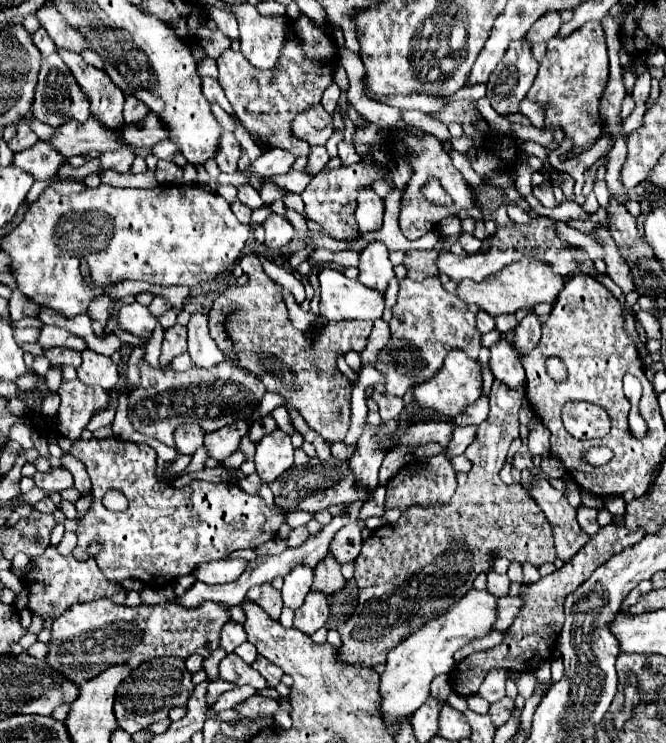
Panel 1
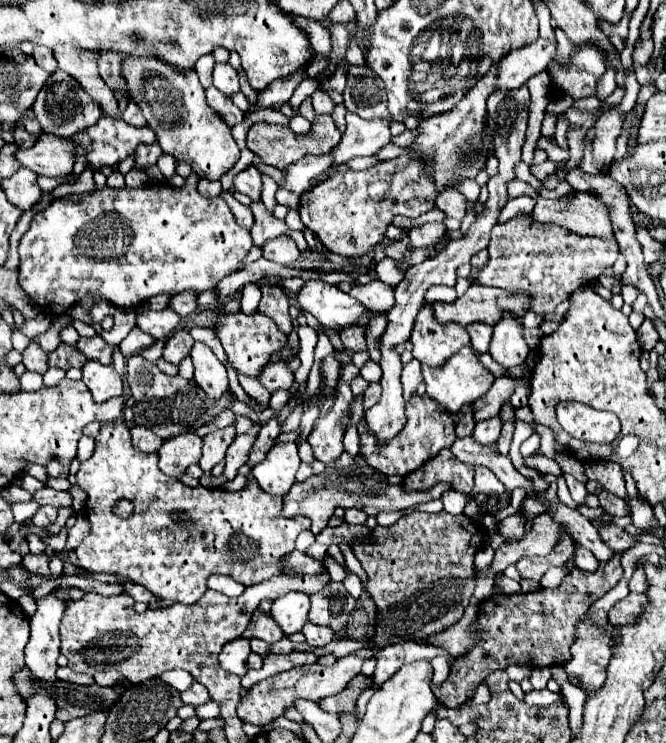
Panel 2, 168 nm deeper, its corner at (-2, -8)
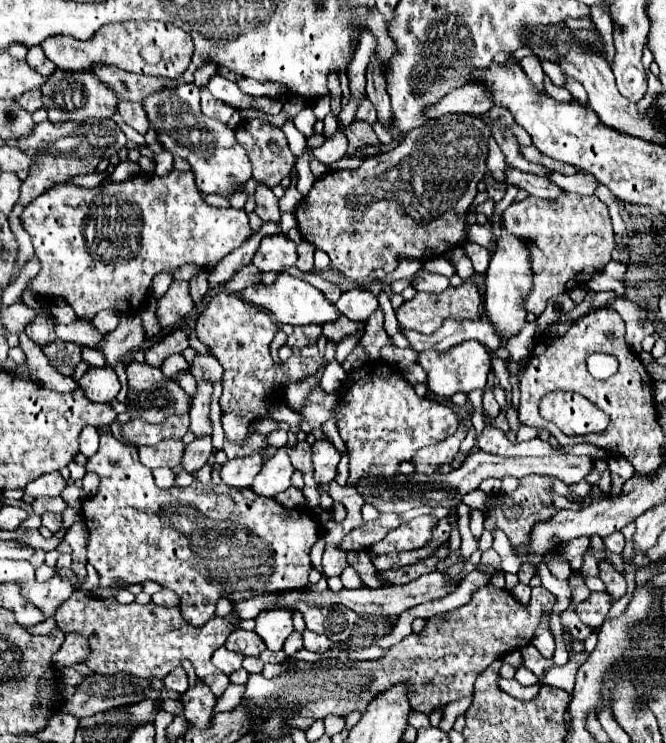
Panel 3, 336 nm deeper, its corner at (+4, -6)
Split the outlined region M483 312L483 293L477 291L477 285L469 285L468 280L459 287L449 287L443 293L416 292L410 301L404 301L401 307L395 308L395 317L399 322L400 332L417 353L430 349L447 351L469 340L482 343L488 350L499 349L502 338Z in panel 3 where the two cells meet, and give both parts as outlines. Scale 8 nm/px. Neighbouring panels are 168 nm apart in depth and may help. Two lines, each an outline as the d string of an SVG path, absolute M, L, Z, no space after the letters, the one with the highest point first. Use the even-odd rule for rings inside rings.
M469 280L464 281L459 287L449 287L443 293L416 292L410 301L404 301L401 307L395 308L395 317L400 328L415 330L424 335L431 335L438 331L447 319L456 321L480 319L484 312L483 293L477 291L477 285L469 285Z
M484 313L480 319L474 321L456 321L449 318L443 322L443 326L438 331L431 335L424 335L418 331L404 328L400 328L400 332L417 353L430 349L447 351L451 347L456 347L459 343L469 340L482 343L488 350L499 349L502 345L502 338Z

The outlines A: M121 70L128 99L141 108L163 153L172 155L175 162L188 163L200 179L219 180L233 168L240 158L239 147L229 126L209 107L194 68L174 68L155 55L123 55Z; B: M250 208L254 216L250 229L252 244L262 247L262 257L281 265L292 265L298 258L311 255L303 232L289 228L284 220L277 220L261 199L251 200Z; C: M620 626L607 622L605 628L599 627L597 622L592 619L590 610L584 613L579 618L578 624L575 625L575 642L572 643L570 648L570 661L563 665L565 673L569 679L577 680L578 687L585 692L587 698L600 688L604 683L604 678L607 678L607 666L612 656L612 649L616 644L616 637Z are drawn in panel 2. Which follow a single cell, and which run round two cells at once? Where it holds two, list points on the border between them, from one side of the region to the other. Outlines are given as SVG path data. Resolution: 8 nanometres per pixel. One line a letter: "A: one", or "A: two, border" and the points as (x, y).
A: one
B: two, border (261, 246), (275, 236), (287, 234), (297, 245), (301, 256)
C: one

